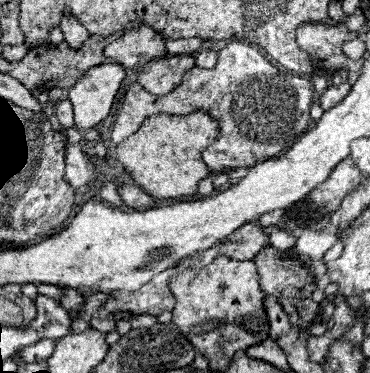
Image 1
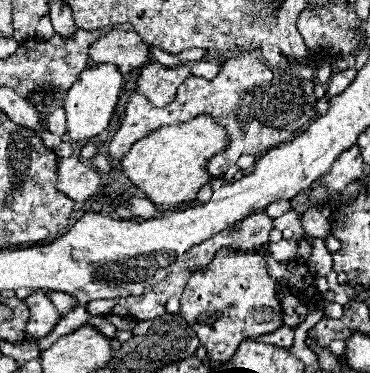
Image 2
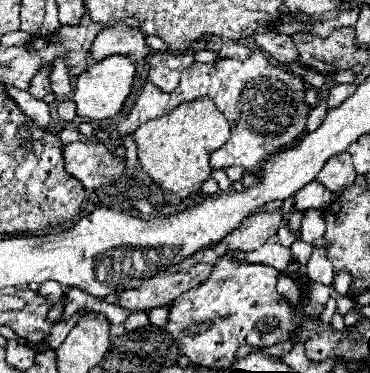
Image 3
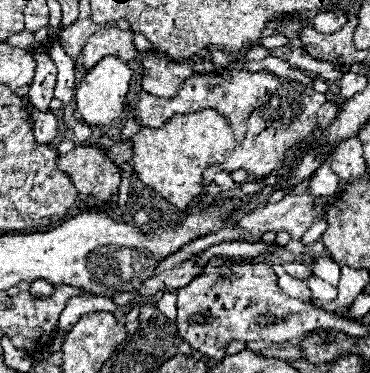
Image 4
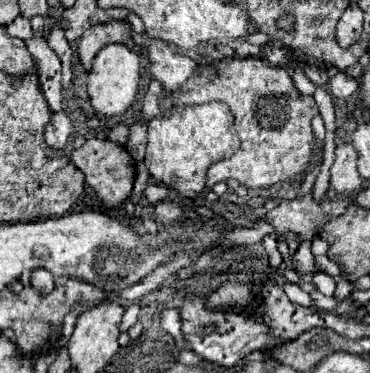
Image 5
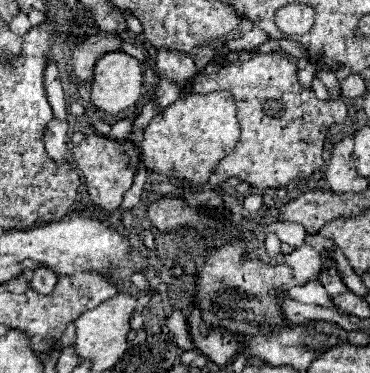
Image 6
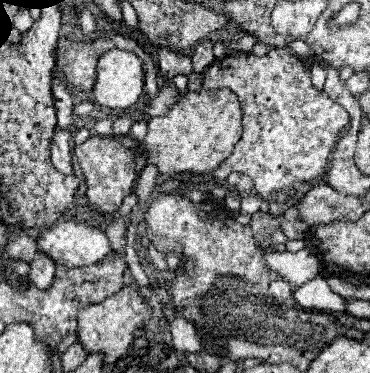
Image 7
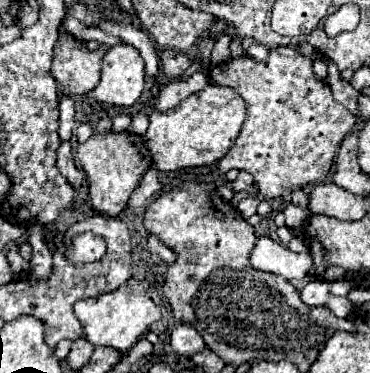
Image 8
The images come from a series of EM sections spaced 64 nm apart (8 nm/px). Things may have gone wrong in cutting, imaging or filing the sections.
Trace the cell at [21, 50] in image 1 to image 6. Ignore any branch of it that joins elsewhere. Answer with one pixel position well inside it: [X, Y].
[21, 25]

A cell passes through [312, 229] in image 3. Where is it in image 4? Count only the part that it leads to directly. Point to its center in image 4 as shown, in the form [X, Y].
[315, 231]

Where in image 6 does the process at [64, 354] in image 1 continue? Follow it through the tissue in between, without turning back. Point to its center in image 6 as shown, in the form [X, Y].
[101, 334]

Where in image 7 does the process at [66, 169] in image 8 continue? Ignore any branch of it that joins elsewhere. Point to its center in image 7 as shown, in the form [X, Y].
[61, 146]

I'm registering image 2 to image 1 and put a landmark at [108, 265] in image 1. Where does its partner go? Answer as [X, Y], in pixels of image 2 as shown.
[107, 270]

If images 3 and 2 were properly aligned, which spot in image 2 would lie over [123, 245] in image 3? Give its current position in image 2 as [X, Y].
[117, 251]

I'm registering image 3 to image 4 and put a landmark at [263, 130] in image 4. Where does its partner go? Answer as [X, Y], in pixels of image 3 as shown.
[249, 133]

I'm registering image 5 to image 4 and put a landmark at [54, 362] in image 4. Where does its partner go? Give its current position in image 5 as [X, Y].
[57, 362]

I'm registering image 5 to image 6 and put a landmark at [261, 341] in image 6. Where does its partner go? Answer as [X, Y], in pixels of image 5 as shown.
[264, 340]

